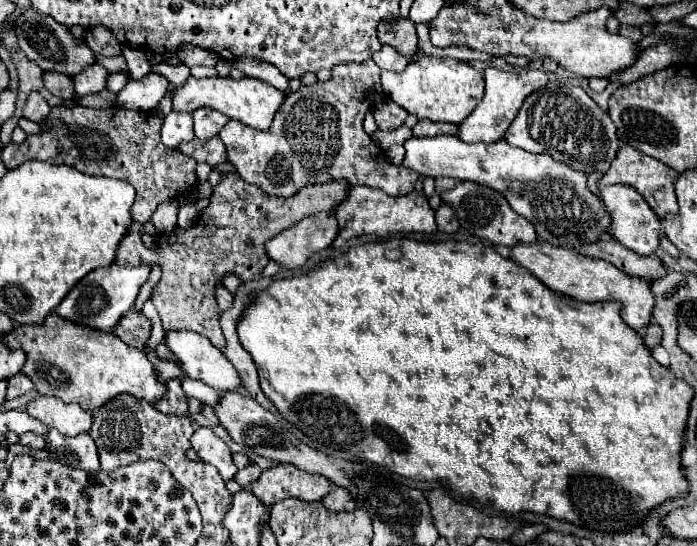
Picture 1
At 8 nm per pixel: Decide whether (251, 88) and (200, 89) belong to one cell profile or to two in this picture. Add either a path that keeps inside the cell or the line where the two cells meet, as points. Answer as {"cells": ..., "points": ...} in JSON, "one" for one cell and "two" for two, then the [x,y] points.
{"cells":"one","points":[[238,96]]}

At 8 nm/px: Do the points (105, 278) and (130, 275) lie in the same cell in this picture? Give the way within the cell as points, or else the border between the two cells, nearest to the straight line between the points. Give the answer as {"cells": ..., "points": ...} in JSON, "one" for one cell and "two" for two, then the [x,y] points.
{"cells":"one","points":[[117,279]]}

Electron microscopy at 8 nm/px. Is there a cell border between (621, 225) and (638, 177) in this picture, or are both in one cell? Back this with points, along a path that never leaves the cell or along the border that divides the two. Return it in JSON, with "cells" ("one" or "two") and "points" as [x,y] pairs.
{"cells":"two","points":[[599,188],[605,188],[614,184],[632,186],[644,197],[644,200],[648,202],[650,208],[658,215],[661,221]]}

